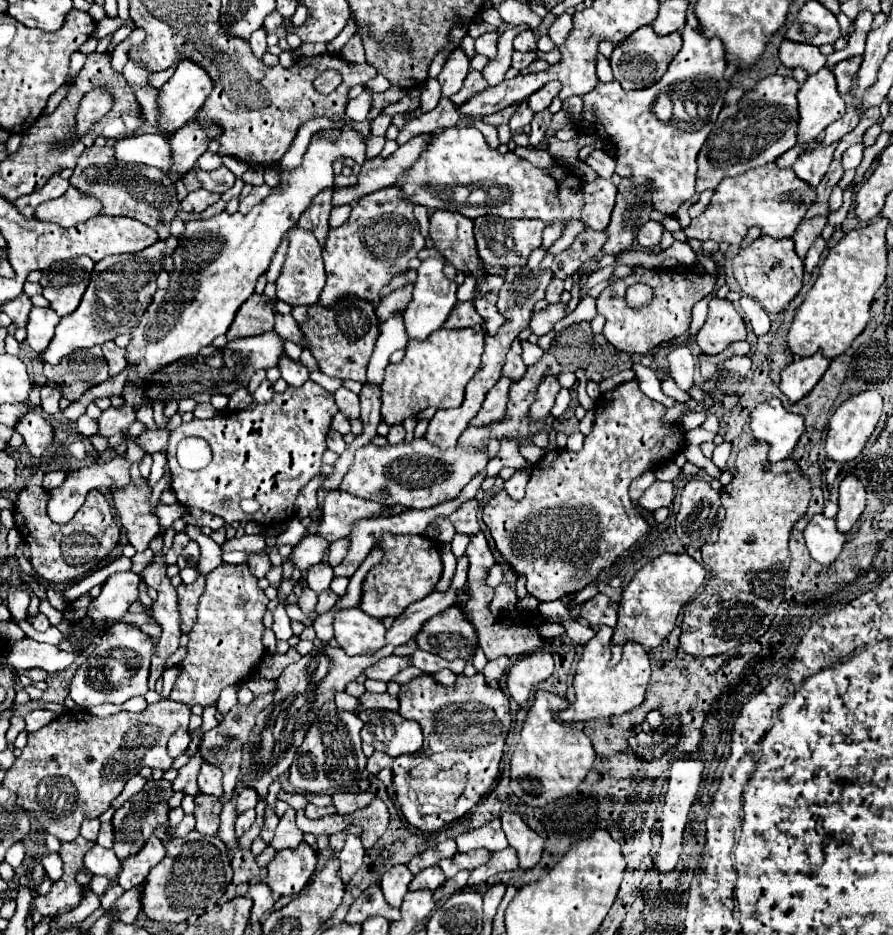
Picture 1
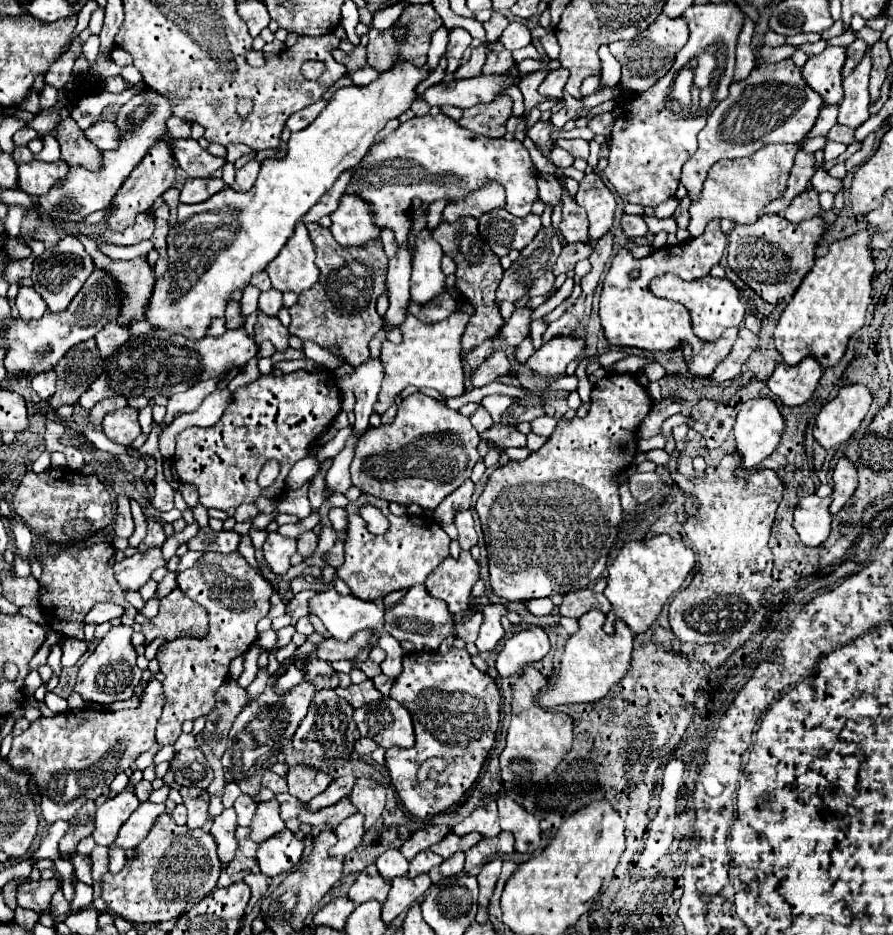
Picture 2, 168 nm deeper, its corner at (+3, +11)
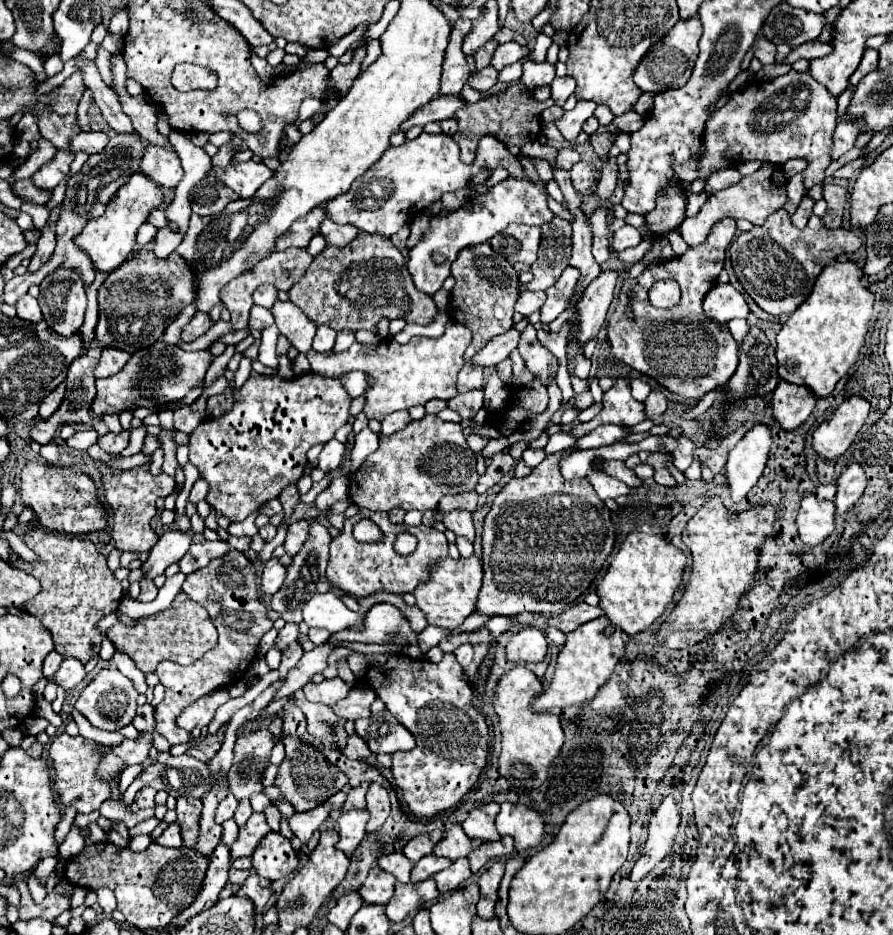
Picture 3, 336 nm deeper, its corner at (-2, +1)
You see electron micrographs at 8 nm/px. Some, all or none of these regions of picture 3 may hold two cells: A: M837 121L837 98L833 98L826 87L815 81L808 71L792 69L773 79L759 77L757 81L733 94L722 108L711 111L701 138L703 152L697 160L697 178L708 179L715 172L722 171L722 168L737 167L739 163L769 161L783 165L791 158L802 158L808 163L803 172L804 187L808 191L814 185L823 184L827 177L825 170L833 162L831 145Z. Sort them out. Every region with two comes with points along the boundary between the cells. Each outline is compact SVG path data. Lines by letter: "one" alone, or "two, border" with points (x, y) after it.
A: one

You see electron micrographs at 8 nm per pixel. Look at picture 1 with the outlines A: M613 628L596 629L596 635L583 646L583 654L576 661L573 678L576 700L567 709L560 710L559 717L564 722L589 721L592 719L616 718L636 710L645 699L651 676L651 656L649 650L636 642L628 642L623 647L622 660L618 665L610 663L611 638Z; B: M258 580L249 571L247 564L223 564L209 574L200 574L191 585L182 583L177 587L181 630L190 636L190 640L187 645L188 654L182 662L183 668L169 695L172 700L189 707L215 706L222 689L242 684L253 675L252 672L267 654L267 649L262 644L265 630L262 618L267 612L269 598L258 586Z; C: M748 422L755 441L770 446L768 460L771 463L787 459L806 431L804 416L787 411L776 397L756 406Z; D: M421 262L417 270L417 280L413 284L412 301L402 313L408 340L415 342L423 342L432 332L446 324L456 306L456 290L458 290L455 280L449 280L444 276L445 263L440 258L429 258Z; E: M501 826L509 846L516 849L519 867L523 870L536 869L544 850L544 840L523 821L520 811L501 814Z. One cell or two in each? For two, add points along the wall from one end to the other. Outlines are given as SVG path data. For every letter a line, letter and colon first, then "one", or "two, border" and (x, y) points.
A: one
B: two, border (207, 574), (205, 588), (196, 605), (196, 618), (188, 633)
C: one
D: one
E: one

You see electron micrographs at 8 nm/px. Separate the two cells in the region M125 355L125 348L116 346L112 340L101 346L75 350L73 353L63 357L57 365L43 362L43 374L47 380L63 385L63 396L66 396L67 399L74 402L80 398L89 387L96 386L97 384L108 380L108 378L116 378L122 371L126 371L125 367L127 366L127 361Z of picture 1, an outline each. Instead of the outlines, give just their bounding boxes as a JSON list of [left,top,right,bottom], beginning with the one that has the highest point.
[[101,340,127,378],[44,346,109,401]]

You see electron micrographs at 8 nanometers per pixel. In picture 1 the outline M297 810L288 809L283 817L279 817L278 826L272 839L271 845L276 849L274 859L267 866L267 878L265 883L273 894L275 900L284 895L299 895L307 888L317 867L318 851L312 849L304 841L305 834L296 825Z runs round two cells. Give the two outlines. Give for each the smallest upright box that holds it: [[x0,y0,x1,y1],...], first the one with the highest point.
[[271,809,305,851],[265,841,318,900]]

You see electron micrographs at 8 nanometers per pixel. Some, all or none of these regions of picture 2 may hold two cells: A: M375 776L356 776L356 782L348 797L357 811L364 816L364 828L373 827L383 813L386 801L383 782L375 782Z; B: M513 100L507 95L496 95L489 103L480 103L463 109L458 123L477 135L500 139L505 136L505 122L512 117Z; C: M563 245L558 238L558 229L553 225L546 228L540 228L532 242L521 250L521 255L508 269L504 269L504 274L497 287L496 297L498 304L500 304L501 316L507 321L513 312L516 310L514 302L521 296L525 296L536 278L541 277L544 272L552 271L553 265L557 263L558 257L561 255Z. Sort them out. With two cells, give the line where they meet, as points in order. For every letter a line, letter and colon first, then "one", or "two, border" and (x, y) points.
A: one
B: one
C: one

